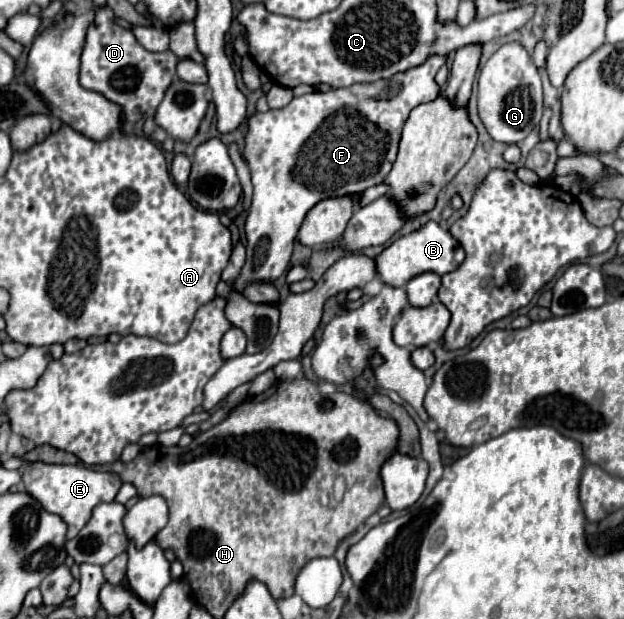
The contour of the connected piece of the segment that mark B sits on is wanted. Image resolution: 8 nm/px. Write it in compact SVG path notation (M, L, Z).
M428 221L422 229L408 233L400 239L396 239L390 247L386 247L378 257L376 257L376 269L382 279L382 283L388 283L392 287L402 287L408 283L412 277L432 271L436 275L452 273L460 267L464 261L464 249L462 245L450 235L450 231L442 229L436 221Z

